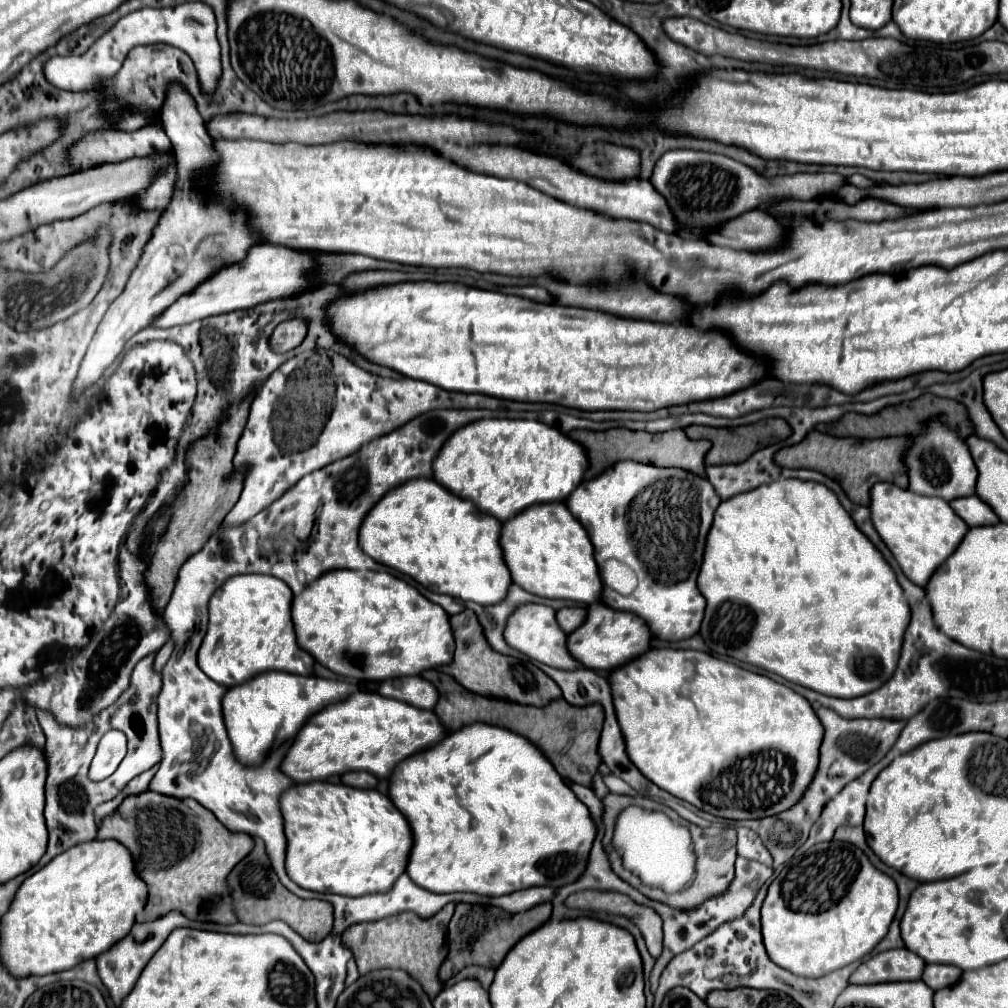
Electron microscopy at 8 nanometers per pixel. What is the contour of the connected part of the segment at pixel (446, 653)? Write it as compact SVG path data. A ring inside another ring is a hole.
M335 569L321 575L293 599L293 623L299 647L311 653L317 663L337 675L357 677L361 681L385 681L391 677L419 675L421 671L449 665L455 653L449 615L443 607L425 599L409 583L385 571Z

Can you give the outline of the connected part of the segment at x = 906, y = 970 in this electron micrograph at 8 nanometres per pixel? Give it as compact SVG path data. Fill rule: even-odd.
M891 949L873 955L851 975L849 983L885 983L885 981L917 981L925 971L925 961L909 949Z

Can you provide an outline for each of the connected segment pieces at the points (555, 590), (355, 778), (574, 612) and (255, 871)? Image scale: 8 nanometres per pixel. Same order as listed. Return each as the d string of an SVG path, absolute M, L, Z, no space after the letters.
M565 503L535 505L511 521L505 521L501 547L513 583L521 585L525 591L539 597L569 599L585 605L601 603L603 581L595 563L593 543L589 541L585 527L569 513Z
M345 773L345 775L341 775L341 781L349 787L357 787L357 789L375 789L377 787L377 777L373 777L371 773Z
M565 607L557 611L557 623L567 635L573 633L577 627L581 627L585 623L585 617L587 617L585 607Z
M253 839L253 841L255 841L253 851L227 877L237 919L241 923L253 923L253 925L263 925L273 919L281 919L307 941L321 941L323 937L327 937L333 927L331 903L319 899L299 899L289 889L285 889L269 863L263 841L261 839Z

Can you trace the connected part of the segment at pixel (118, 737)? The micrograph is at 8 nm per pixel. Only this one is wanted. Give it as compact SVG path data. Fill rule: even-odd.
M111 729L109 733L103 735L97 747L97 755L91 763L89 777L95 781L109 777L119 767L119 761L125 757L125 753L127 753L125 733L121 733L119 729Z

